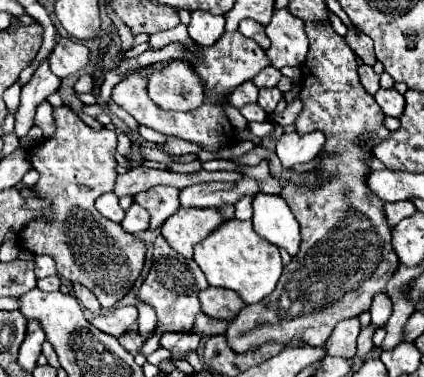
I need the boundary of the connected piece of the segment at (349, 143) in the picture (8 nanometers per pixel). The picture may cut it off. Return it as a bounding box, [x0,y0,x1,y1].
[224,23,398,353]

